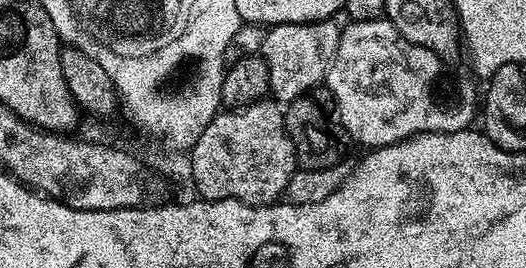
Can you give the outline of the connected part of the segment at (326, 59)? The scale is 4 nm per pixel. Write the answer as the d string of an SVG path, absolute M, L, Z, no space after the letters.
M336 19L319 20L315 24L275 24L266 31L260 56L267 62L269 75L269 91L272 99L282 105L289 105L295 98L312 93L317 83L324 81L329 74L329 67L333 64L335 50L339 50L339 38L342 25L336 24Z

